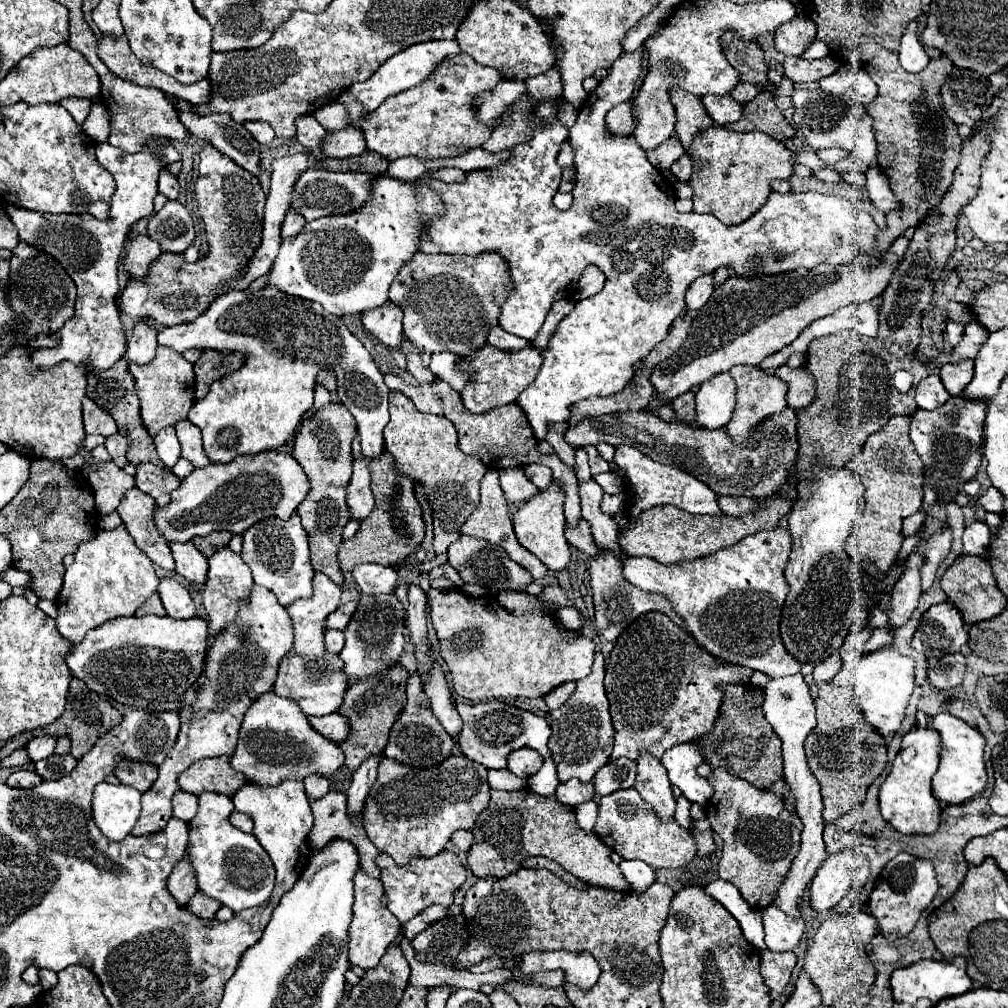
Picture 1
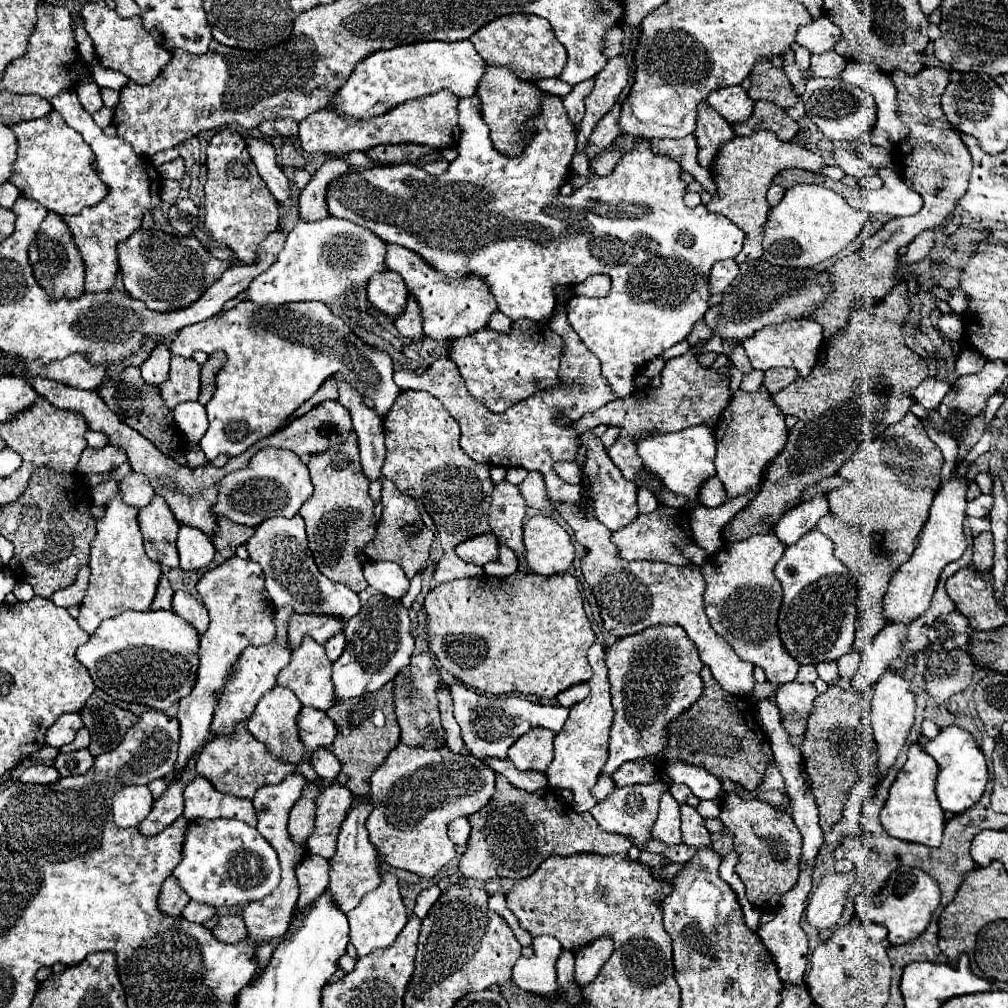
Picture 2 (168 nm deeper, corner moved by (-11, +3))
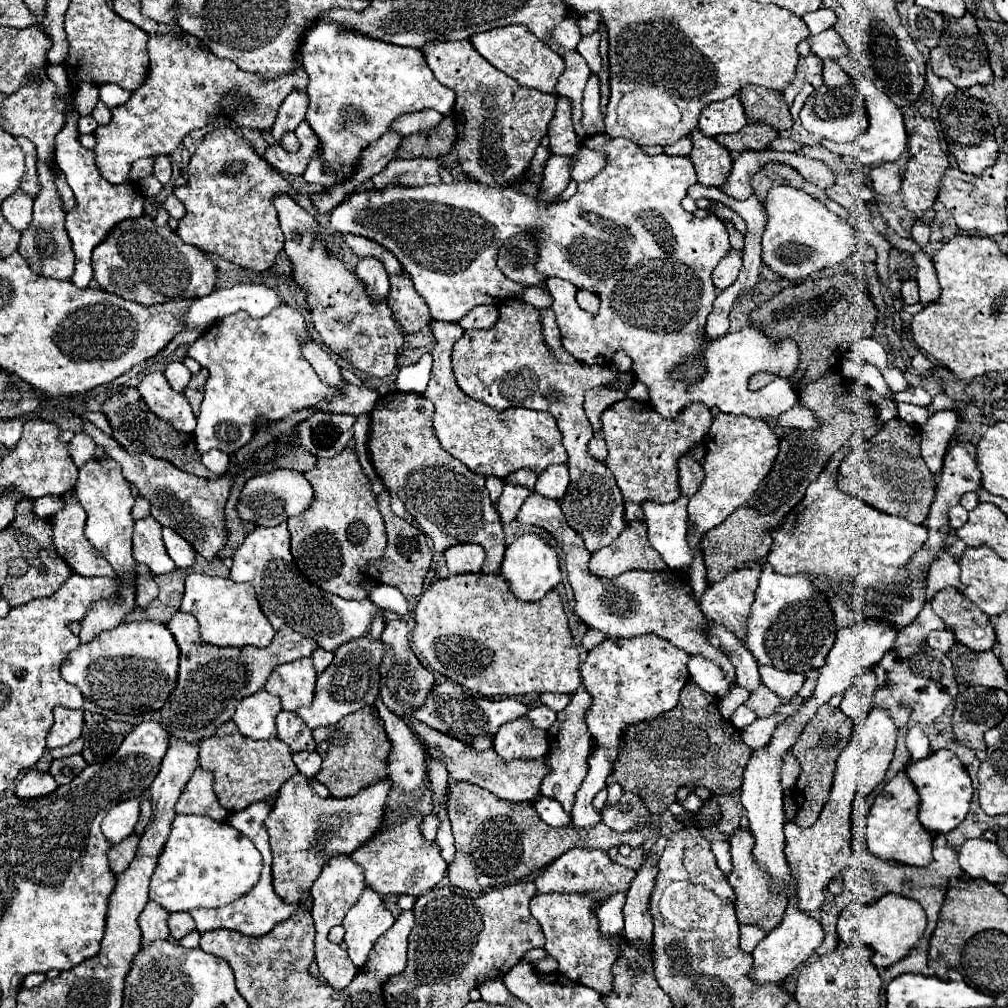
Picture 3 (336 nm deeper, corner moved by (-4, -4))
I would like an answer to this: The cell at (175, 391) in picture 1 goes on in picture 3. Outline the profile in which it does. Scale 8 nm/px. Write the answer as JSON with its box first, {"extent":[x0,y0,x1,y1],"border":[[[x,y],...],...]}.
{"extent":[165,362,191,392],"border":[[[171,362],[165,368],[165,378],[167,378],[167,382],[171,384],[173,390],[183,392],[187,388],[189,380],[191,380],[191,372],[183,366],[183,362]]]}

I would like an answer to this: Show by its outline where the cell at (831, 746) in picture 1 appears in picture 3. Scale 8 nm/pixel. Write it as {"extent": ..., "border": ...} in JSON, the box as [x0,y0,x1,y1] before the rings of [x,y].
{"extent":[791,704,853,828],"border":[[[823,704],[823,708],[819,708],[815,718],[805,726],[803,734],[799,736],[797,744],[793,746],[791,752],[797,758],[797,762],[801,764],[801,774],[799,774],[795,788],[793,788],[793,800],[799,806],[799,812],[795,814],[795,820],[793,820],[797,826],[809,828],[819,818],[823,804],[827,802],[827,796],[829,796],[831,786],[833,786],[835,760],[841,754],[841,750],[847,746],[851,732],[853,732],[851,720],[839,708]]]}

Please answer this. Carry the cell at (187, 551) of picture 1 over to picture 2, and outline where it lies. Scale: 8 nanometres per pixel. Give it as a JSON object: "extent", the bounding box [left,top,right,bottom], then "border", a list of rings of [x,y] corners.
{"extent":[178,527,214,569],"border":[[[180,527],[178,533],[178,553],[180,553],[180,569],[204,569],[214,559],[214,545],[206,533],[194,527]]]}

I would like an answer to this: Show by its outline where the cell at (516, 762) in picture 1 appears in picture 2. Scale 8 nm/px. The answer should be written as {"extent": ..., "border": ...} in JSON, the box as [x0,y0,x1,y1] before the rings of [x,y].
{"extent":[508,729,554,771],"border":[[[532,729],[510,747],[508,759],[520,771],[546,771],[554,757],[552,739],[554,733],[548,733],[546,729]]]}

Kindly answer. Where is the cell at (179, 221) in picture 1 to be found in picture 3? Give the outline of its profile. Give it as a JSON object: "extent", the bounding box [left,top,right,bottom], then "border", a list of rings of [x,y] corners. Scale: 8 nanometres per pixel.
{"extent":[163,194,185,220],"border":[[[171,194],[171,196],[165,200],[163,206],[165,206],[167,212],[171,214],[171,218],[175,218],[175,220],[181,220],[181,218],[185,216],[185,206],[181,204],[181,200],[179,200],[175,194]]]}

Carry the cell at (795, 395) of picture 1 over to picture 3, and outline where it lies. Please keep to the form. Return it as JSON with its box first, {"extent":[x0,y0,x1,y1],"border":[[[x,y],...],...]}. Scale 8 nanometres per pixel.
{"extent":[749,372,777,390],"border":[[[757,372],[757,374],[753,374],[751,380],[749,380],[749,388],[751,388],[751,390],[759,390],[759,388],[767,386],[769,382],[773,382],[775,378],[777,378],[777,376],[771,374],[771,372]]]}

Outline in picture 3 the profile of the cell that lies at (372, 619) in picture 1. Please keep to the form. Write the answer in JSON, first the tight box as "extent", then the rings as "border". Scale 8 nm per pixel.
{"extent":[297,636,385,730],"border":[[[367,636],[339,646],[335,650],[331,666],[317,678],[311,706],[297,708],[297,716],[307,724],[307,728],[315,730],[319,726],[333,726],[343,716],[357,712],[363,706],[371,706],[373,700],[379,696],[379,662],[383,654],[385,654],[383,644],[379,640],[371,642]]]}

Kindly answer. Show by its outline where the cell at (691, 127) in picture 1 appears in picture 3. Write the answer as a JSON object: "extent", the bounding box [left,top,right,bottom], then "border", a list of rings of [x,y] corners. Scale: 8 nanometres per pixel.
{"extent":[691,130,731,188],"border":[[[697,130],[691,134],[693,152],[691,160],[695,164],[697,182],[703,186],[721,188],[731,172],[731,156],[727,148],[719,148],[713,138],[699,134]]]}

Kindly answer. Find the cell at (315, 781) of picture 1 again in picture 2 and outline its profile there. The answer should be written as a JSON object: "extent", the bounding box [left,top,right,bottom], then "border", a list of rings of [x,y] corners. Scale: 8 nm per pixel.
{"extent":[312,749,340,783],"border":[[[326,749],[314,751],[314,755],[312,755],[312,767],[316,769],[316,773],[326,783],[334,783],[336,781],[336,775],[340,773],[338,759],[332,755],[332,751],[326,751]]]}

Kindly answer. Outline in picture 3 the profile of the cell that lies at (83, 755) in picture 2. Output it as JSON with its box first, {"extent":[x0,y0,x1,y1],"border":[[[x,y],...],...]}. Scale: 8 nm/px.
{"extent":[49,754,85,784],"border":[[[73,754],[73,756],[67,756],[67,758],[59,758],[59,760],[53,760],[49,772],[51,776],[59,782],[59,784],[69,784],[79,772],[83,772],[85,768],[85,760],[81,754]]]}

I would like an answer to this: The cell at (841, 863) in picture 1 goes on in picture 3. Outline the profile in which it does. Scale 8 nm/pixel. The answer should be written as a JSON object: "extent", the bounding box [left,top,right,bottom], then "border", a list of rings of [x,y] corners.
{"extent":[749,912,825,984],"border":[[[795,912],[793,916],[789,916],[787,920],[783,918],[781,926],[775,928],[773,932],[769,932],[763,942],[757,944],[755,954],[753,956],[753,968],[749,972],[751,980],[755,980],[755,984],[779,984],[783,982],[801,962],[805,962],[819,946],[819,942],[825,938],[825,932],[821,928],[821,924],[811,918],[805,912]]]}

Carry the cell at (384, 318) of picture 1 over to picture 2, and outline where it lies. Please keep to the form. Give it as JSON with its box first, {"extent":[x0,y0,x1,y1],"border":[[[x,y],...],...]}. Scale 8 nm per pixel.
{"extent":[368,273,408,319],"border":[[[376,273],[368,283],[368,301],[390,319],[398,319],[408,301],[408,289],[400,275]]]}

